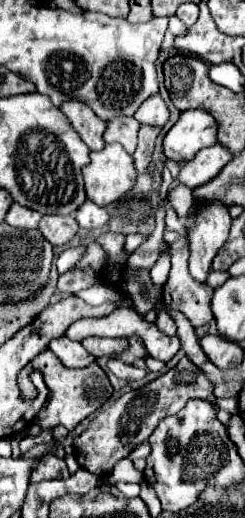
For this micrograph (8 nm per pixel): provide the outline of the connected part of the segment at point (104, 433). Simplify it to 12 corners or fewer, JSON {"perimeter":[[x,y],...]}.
{"perimeter":[[189,358],[123,394],[73,442],[107,476],[189,398],[213,384]]}

